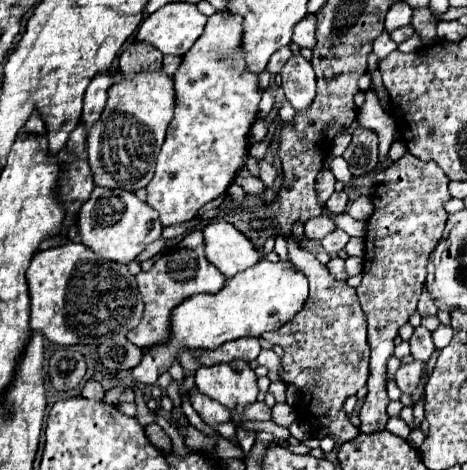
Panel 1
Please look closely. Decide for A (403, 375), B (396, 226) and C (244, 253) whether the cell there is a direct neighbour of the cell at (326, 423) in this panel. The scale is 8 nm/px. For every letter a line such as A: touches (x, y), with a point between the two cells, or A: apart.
A: apart
B: touches (366, 333)
C: apart

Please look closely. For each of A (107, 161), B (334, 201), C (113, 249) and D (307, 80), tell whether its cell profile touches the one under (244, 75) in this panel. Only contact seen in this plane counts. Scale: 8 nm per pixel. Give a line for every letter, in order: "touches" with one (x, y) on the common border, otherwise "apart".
A: touches (173, 110)
B: apart
C: touches (154, 210)
D: apart

